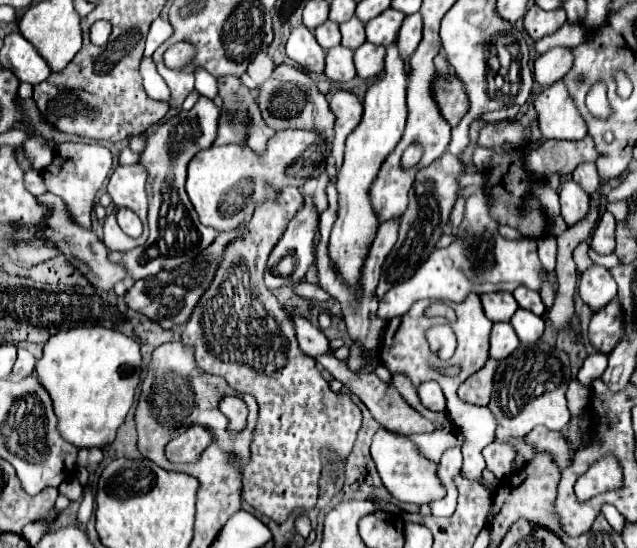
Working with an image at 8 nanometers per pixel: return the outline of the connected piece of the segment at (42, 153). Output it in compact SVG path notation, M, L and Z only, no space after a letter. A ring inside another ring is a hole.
M40 136L26 140L24 148L26 148L26 154L28 154L34 170L44 170L48 166L48 162L52 162L52 158L54 158L54 152L44 144L44 138L40 138Z

